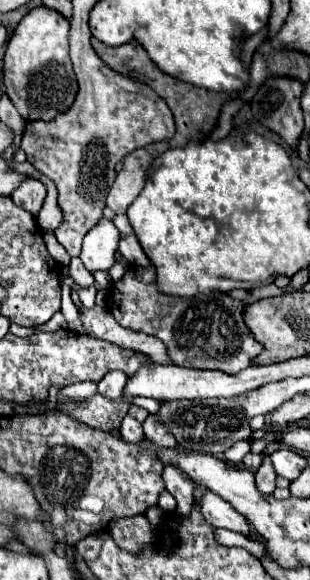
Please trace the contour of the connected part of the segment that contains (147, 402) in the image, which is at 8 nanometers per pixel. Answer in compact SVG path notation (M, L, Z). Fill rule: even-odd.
M135 397L131 404L146 409L150 414L156 413L156 410L160 408L160 400L146 397Z

